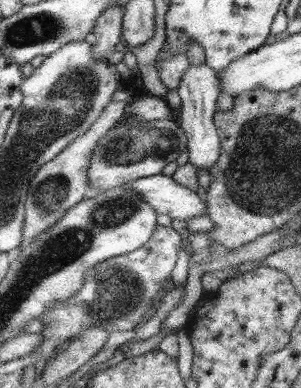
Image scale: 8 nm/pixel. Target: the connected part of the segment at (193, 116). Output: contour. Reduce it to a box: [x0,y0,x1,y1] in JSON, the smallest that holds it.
[176,62,220,171]

